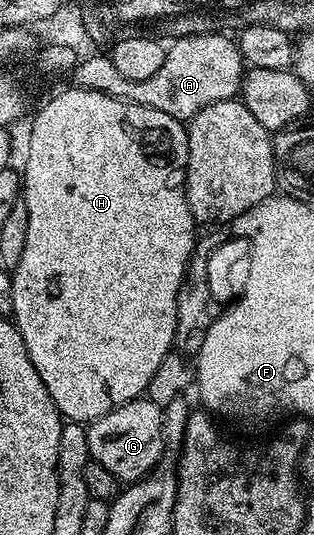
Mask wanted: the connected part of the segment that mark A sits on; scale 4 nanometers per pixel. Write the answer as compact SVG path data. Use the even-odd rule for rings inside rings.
M213 32L175 39L166 49L162 68L146 80L126 80L126 76L115 70L111 57L100 52L85 57L77 65L74 77L77 87L109 94L123 102L137 102L158 112L166 112L166 116L191 120L210 104L235 99L241 93L245 73L246 63L240 55L239 45L227 33Z

